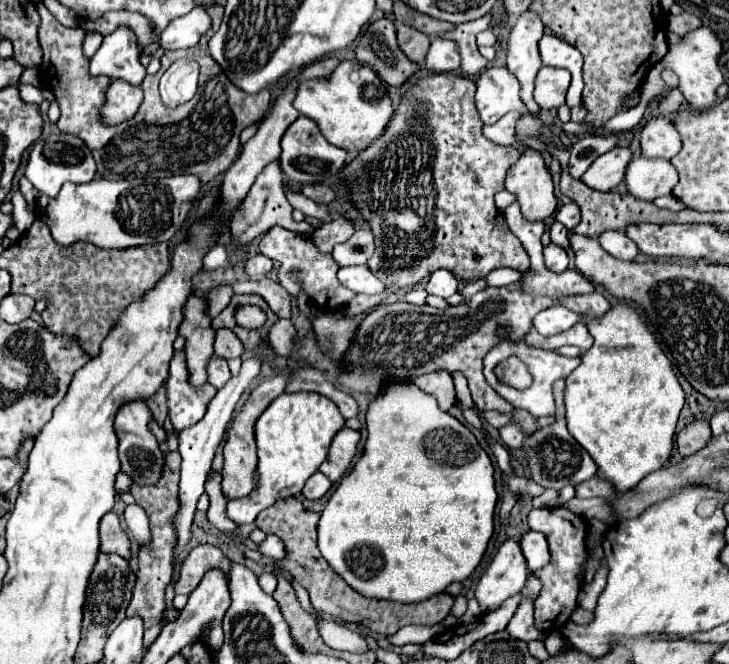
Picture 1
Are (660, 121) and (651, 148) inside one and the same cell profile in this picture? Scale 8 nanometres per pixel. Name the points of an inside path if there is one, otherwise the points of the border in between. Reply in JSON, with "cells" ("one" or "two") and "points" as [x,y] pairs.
{"cells":"one","points":[[654,146]]}

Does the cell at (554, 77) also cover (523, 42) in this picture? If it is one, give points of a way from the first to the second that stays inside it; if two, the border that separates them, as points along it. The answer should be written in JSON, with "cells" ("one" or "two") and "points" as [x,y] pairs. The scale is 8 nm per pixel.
{"cells":"two","points":[[539,109],[538,103],[533,97],[533,89],[536,76],[543,65]]}

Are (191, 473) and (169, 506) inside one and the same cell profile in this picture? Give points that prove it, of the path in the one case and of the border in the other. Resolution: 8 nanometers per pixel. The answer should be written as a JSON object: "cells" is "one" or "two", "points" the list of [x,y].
{"cells":"two","points":[[175,565],[174,554],[178,543],[175,519],[181,506],[181,500],[179,499],[181,456],[178,451]]}

